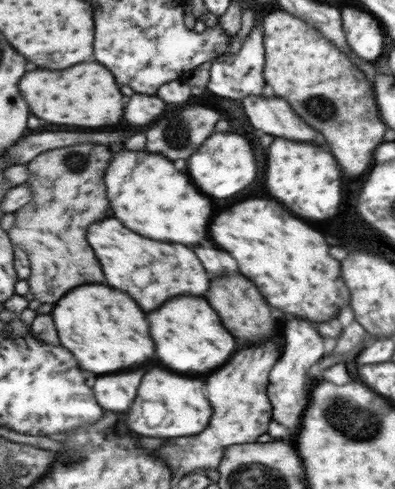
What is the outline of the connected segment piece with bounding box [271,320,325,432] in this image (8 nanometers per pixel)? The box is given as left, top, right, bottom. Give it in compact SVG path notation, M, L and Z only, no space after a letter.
M289 320L285 324L283 340L287 340L287 348L283 348L283 360L275 364L275 372L271 372L271 404L275 404L275 422L285 426L291 432L297 432L301 426L301 414L309 402L307 372L309 368L323 356L323 340L305 320Z

